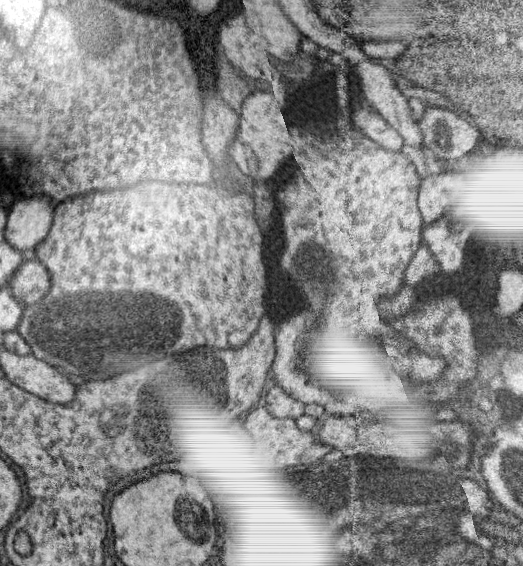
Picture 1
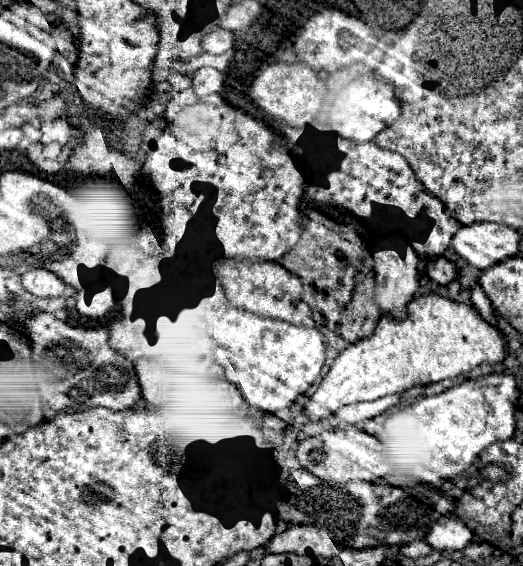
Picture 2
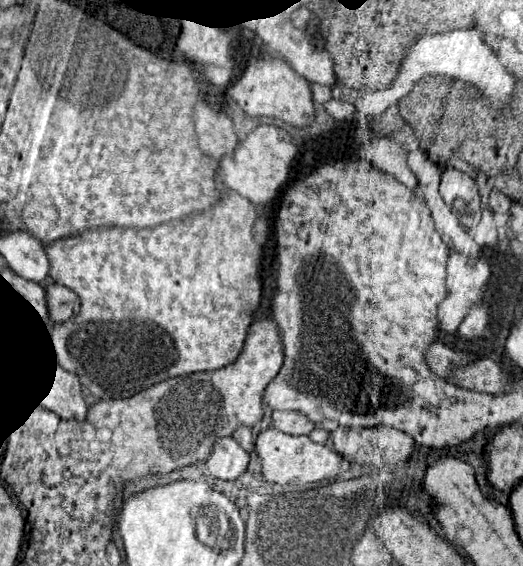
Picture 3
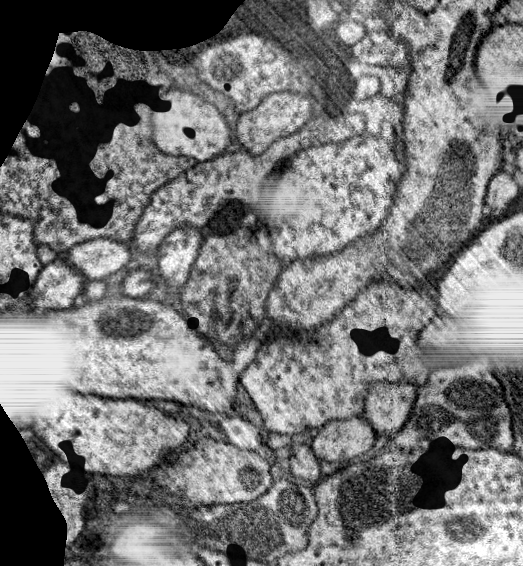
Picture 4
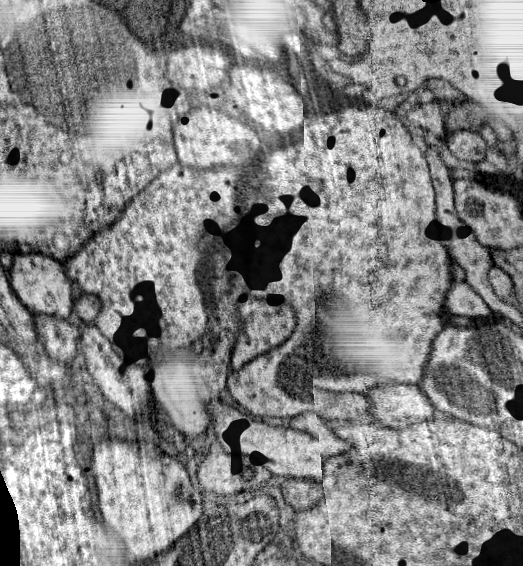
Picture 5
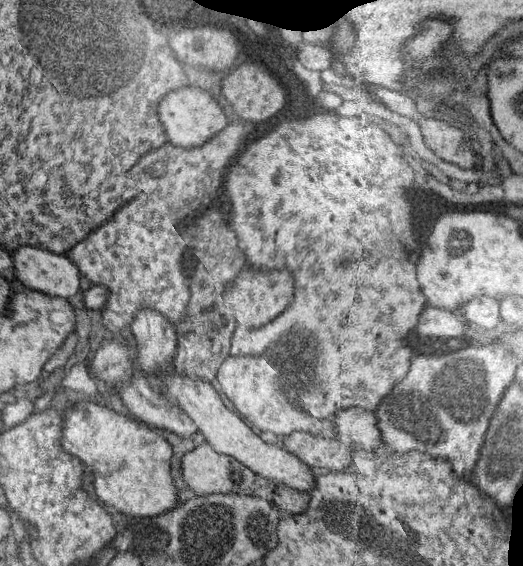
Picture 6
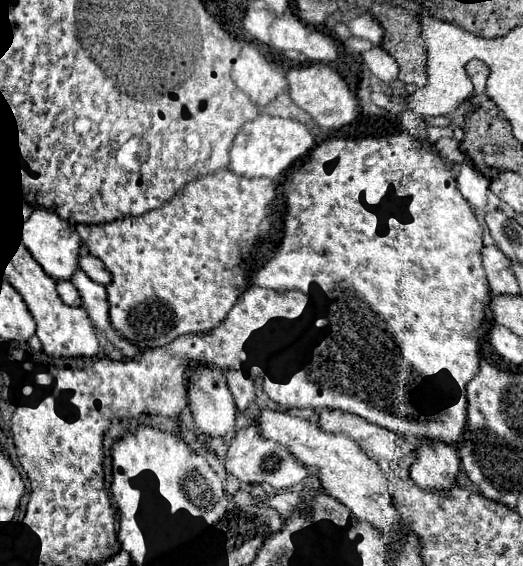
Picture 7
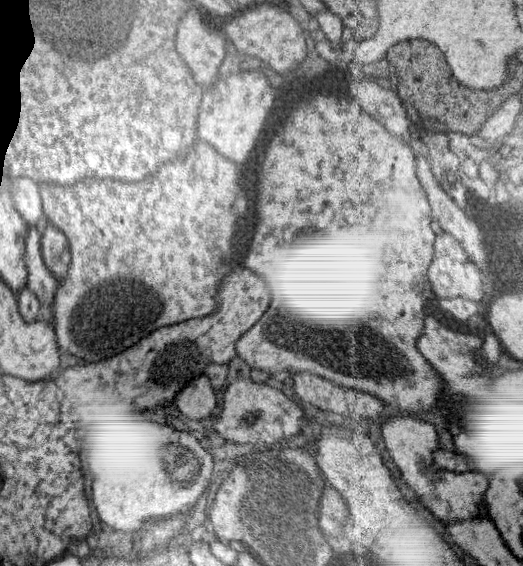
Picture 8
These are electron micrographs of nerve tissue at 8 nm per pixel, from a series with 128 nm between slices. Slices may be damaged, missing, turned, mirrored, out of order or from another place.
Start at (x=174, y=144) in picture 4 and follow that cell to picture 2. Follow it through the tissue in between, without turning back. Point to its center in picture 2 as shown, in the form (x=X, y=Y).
(x=358, y=112)

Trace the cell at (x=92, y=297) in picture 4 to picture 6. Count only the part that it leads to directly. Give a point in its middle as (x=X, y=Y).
(x=66, y=352)

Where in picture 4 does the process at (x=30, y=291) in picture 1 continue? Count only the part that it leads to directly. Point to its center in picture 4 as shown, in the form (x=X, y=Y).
(x=138, y=284)

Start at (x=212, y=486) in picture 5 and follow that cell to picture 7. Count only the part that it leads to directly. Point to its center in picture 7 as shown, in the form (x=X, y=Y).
(x=253, y=459)

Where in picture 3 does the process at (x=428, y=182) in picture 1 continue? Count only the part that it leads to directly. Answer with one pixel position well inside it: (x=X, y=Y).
(x=467, y=276)

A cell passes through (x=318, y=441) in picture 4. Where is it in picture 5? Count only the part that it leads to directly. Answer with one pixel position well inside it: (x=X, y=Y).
(x=337, y=407)

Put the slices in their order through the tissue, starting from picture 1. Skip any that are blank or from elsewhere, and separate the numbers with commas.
1, 3, 8, 7, 5, 6, 2, 4

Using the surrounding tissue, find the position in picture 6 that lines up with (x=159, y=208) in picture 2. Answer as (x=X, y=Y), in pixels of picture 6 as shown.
(x=379, y=206)

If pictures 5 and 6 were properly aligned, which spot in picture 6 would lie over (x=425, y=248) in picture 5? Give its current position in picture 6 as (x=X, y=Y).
(x=409, y=264)

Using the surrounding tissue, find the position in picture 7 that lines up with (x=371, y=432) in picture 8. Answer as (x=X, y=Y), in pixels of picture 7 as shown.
(x=406, y=474)

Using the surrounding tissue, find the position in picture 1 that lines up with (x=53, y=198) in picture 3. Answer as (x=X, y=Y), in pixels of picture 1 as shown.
(x=59, y=171)

